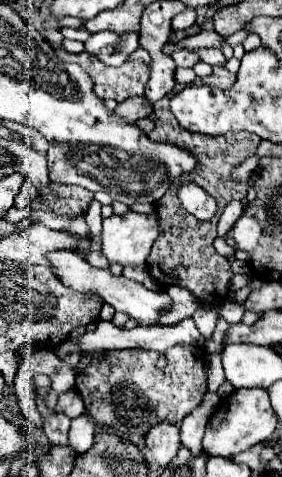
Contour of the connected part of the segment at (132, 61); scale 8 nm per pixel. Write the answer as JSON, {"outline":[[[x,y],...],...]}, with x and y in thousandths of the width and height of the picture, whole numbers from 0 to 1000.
{"outline":[[[202,103],[195,115],[216,128],[238,132],[273,132],[287,136],[337,170],[337,195],[358,208],[408,208],[408,212],[443,212],[479,199],[507,199],[514,178],[528,170],[528,111],[514,103],[472,107],[450,128],[422,140],[387,140],[358,132],[337,115],[316,115],[309,107],[294,111],[238,111],[230,103]]]}

